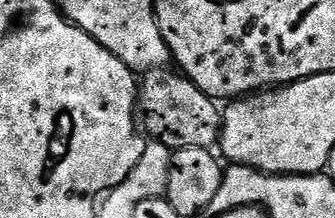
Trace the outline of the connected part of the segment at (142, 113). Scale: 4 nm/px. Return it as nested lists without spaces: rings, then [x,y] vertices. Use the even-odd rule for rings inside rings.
[[[167,69],[145,73],[139,83],[138,118],[143,133],[151,141],[166,144],[173,152],[182,148],[206,150],[215,147],[220,140],[221,107],[210,95],[201,92],[190,79],[179,73],[168,73]]]

